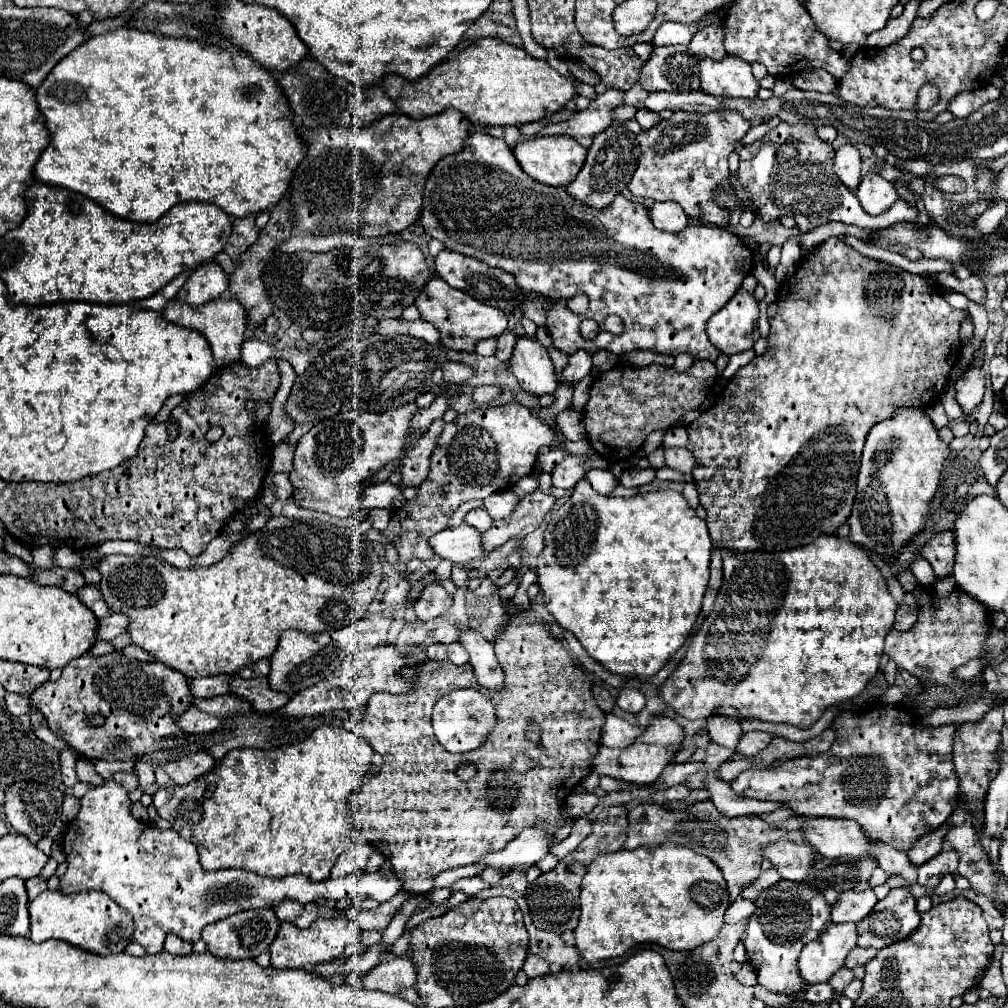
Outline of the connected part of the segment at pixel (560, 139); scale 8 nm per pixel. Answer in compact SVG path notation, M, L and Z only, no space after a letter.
M541 135L541 137L527 137L525 141L517 143L513 153L515 153L519 165L523 167L523 171L529 177L533 177L535 181L545 183L545 185L553 185L553 187L567 187L581 171L581 167L585 163L587 149L571 137L563 137L563 135L547 135L545 137L545 135Z

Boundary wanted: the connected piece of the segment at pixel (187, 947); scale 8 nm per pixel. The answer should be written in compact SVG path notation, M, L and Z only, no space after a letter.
M169 935L167 941L165 941L165 951L175 953L175 955L187 955L187 953L193 951L193 943L183 941L183 939L175 937L175 935Z

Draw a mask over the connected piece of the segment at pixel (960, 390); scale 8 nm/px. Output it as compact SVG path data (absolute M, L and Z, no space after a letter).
M971 367L963 373L963 377L957 379L955 383L955 391L957 391L957 401L963 407L963 411L971 413L983 399L985 393L985 375L981 369Z

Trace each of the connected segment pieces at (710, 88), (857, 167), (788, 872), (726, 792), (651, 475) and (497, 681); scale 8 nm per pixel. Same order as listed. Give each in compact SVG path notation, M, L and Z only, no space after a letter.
M725 55L721 61L715 61L715 59L701 61L699 77L701 77L701 89L717 97L725 97L725 95L727 97L755 97L759 91L759 83L751 73L751 65L737 55Z
M847 143L841 149L835 151L835 173L837 177L851 189L855 191L859 181L861 181L861 157L855 145Z
M785 837L763 845L761 853L765 859L771 861L771 865L783 879L791 881L803 881L807 877L809 867L813 865L811 845L797 845Z
M709 773L705 777L705 787L711 791L711 801L715 803L715 807L727 817L767 815L767 813L787 807L787 803L781 803L781 801L759 801L759 799L739 797L739 795L735 795L735 791L731 789L729 783L715 777L713 773Z
M649 467L649 469L639 469L639 471L623 471L621 475L621 485L623 487L641 487L647 485L655 479L657 469Z
M463 631L459 641L467 649L467 653L471 655L471 667L473 667L479 687L483 687L491 693L503 691L505 675L503 675L503 669L495 657L493 645L489 641L485 641L475 631Z

